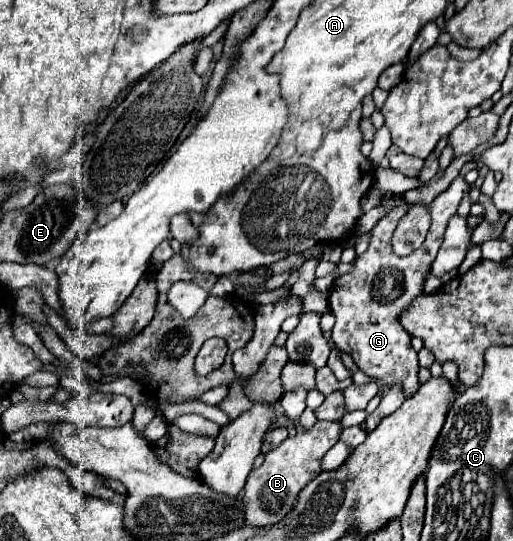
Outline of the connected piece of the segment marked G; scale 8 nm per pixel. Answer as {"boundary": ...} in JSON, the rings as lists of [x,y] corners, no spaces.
{"boundary":[[[460,176],[452,182],[452,186],[446,192],[442,192],[428,206],[430,218],[432,218],[428,236],[424,244],[406,258],[400,258],[392,252],[392,232],[396,230],[398,220],[402,218],[402,214],[406,214],[410,206],[400,204],[394,210],[390,210],[374,226],[370,248],[352,264],[352,270],[348,274],[342,274],[330,286],[328,306],[330,306],[330,312],[336,316],[336,324],[332,328],[332,340],[336,342],[336,348],[346,352],[364,374],[382,380],[386,386],[398,384],[402,388],[404,398],[410,398],[418,392],[420,366],[418,366],[416,352],[410,346],[410,334],[402,328],[398,316],[402,310],[408,308],[408,304],[418,294],[422,294],[424,278],[430,272],[430,266],[438,254],[446,224],[450,216],[456,214],[460,200],[468,192],[470,192],[470,186]]]}

